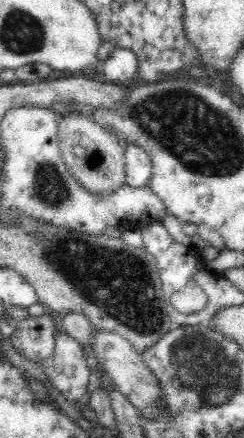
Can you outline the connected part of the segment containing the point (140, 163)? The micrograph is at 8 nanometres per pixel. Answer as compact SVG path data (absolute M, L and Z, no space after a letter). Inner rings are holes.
M128 143L125 148L125 182L132 188L145 188L152 177L150 155L137 144Z

